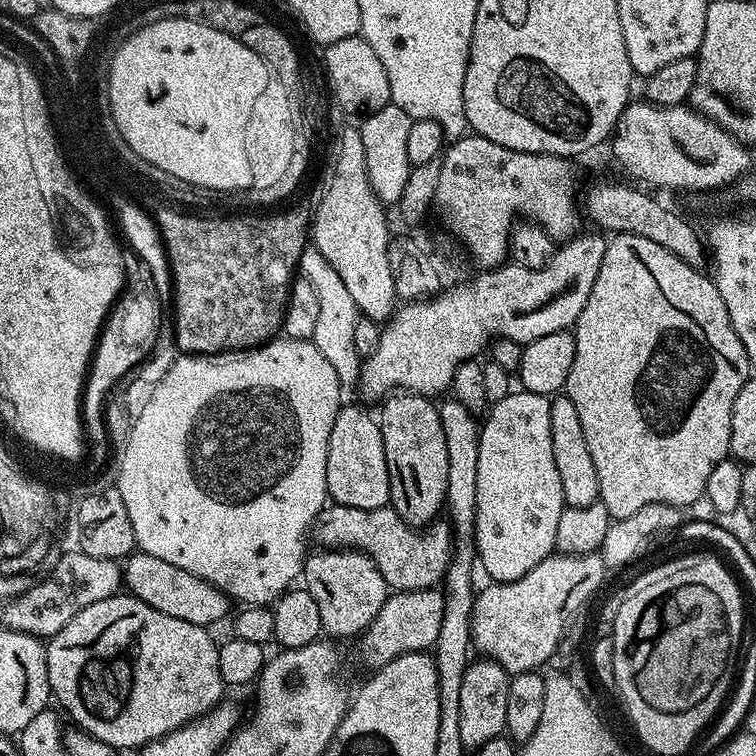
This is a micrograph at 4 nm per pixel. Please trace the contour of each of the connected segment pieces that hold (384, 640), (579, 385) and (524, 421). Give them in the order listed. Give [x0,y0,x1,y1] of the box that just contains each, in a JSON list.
[[359,587,444,669],[563,234,750,520],[474,391,566,583]]

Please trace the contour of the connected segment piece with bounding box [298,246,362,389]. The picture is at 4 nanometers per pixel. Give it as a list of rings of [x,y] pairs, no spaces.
[[[315,246],[304,249],[300,256],[298,272],[302,279],[314,286],[314,294],[318,297],[318,322],[314,326],[311,341],[318,350],[322,350],[322,358],[330,362],[334,374],[338,374],[338,382],[345,389],[355,389],[360,383],[362,358],[357,355],[354,346],[354,326],[358,326],[362,317],[356,308],[354,298],[346,291],[346,286],[343,285],[342,278],[338,278],[334,266],[330,266],[330,262],[322,258]]]

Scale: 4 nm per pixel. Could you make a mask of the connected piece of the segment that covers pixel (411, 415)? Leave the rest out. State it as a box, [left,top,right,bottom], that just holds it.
[378,391,446,526]

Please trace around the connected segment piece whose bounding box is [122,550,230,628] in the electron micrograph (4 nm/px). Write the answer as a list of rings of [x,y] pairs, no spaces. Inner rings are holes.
[[[139,550],[123,561],[122,584],[127,595],[146,602],[146,606],[154,606],[154,610],[162,610],[162,614],[170,614],[170,618],[182,618],[182,622],[194,622],[194,626],[203,628],[218,623],[230,605],[230,597],[210,582]]]

